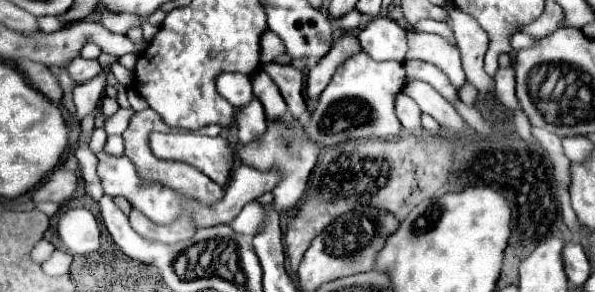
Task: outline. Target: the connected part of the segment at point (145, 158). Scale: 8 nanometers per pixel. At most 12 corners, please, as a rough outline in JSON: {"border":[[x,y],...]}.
{"border":[[147,108],[123,134],[125,154],[145,182],[167,186],[203,204],[225,190],[195,166],[159,160],[149,132],[170,132]]}

